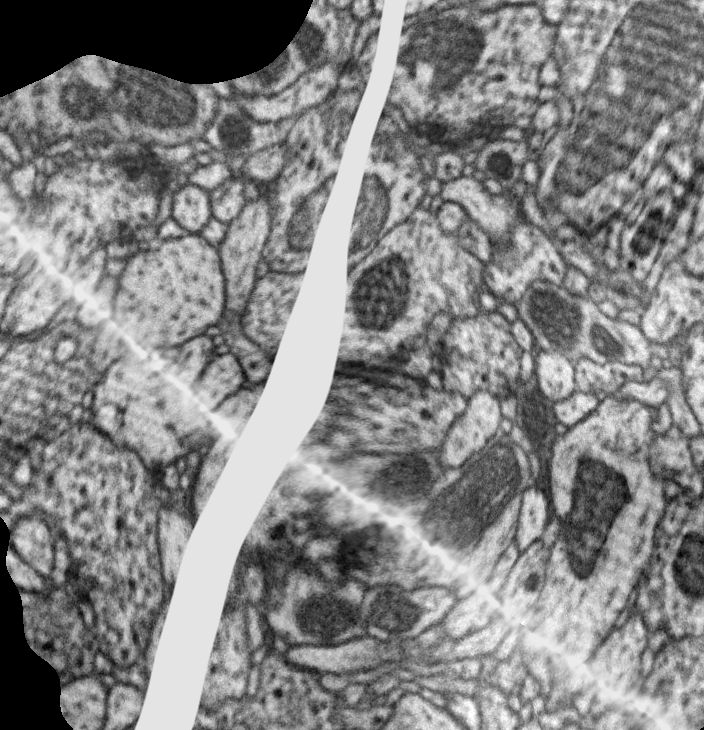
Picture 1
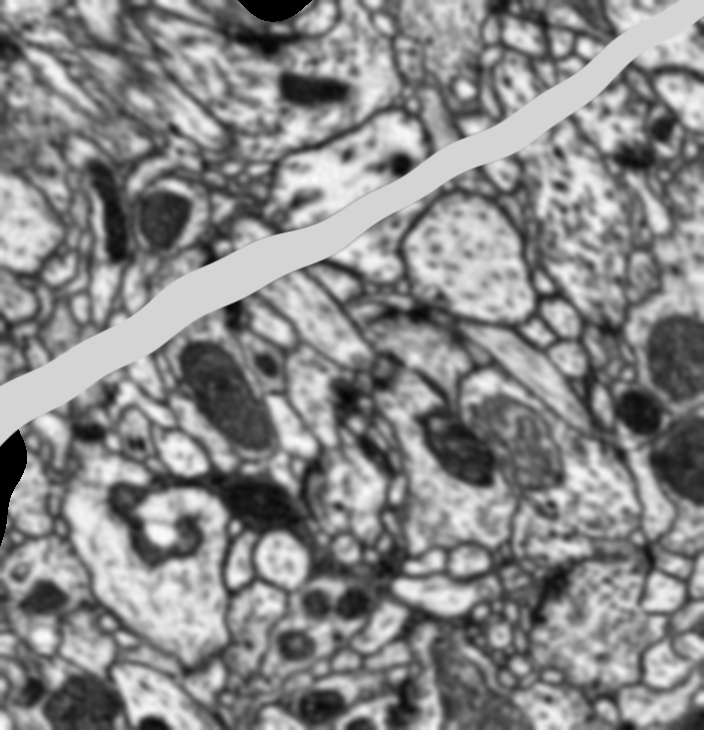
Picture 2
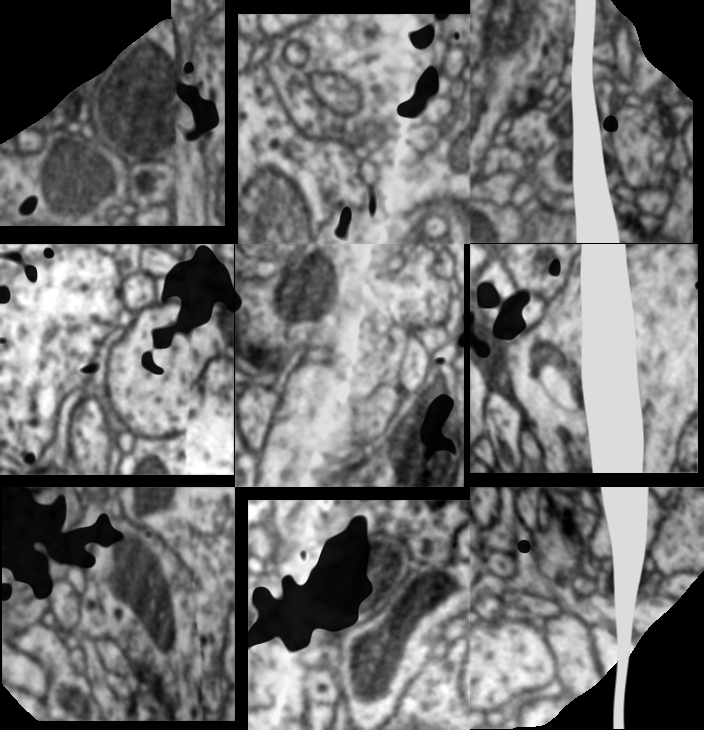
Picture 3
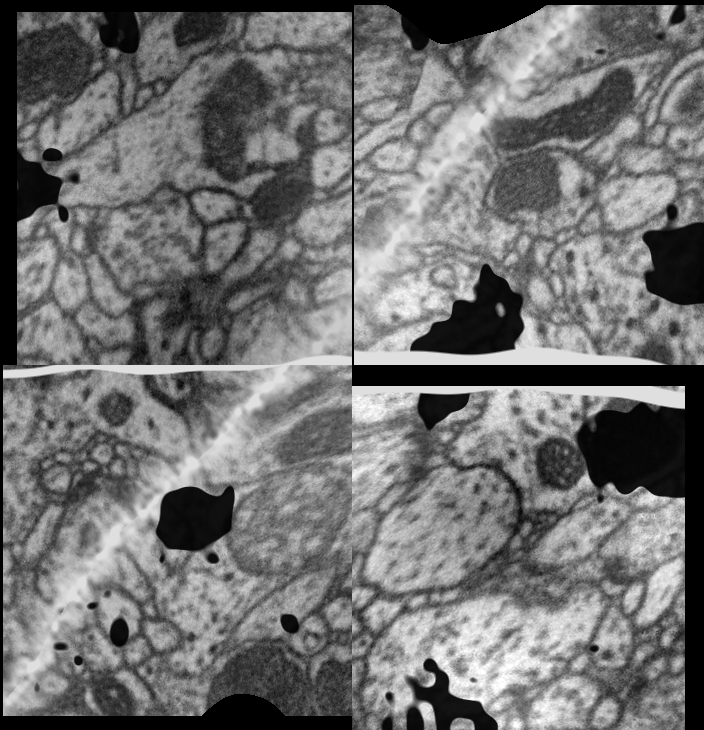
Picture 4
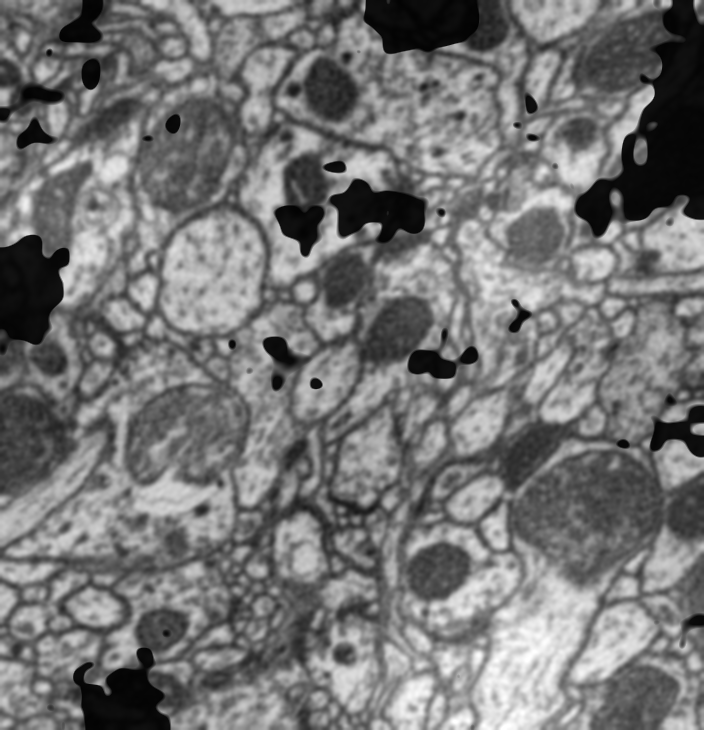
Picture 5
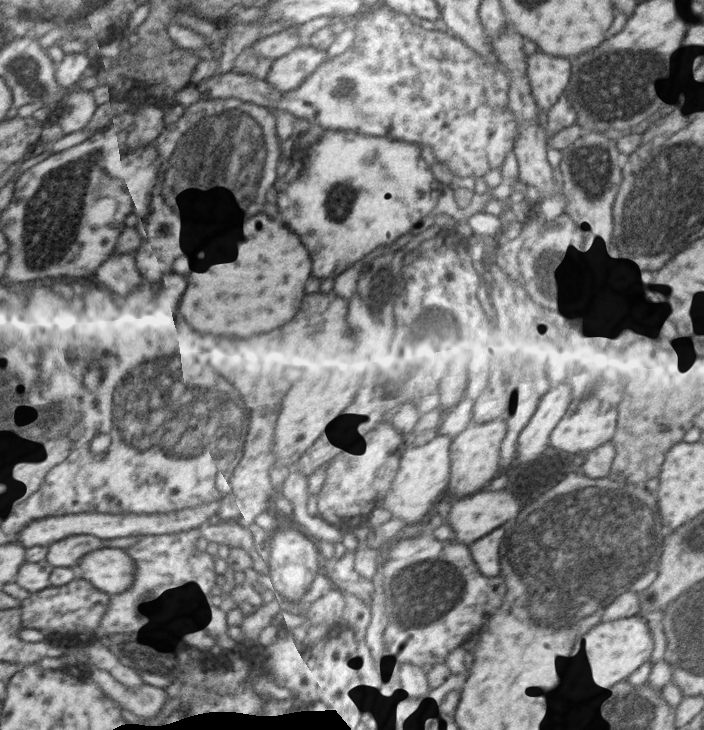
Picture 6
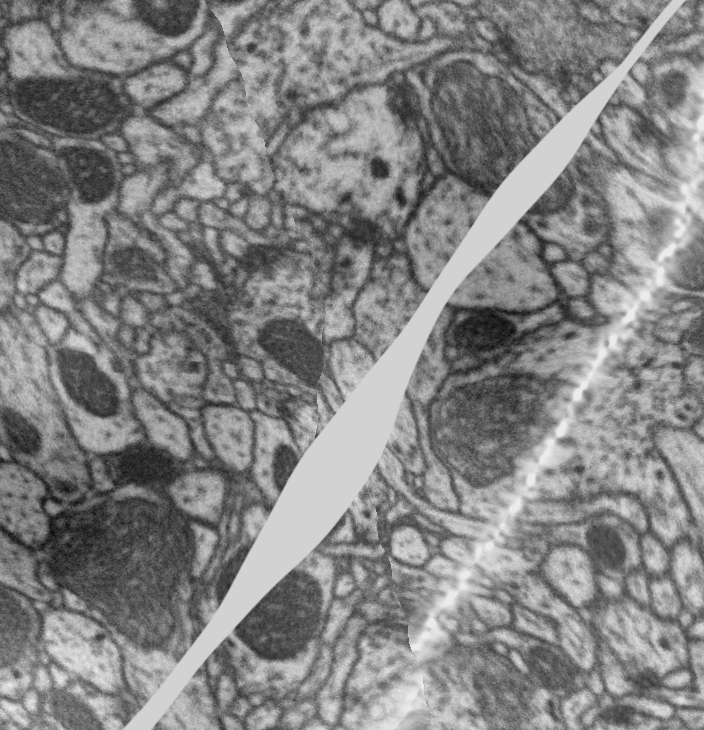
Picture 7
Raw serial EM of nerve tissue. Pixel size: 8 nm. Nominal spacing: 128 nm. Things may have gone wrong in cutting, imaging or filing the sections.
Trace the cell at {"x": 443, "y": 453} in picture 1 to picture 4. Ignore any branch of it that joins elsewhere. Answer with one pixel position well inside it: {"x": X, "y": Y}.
{"x": 338, "y": 283}

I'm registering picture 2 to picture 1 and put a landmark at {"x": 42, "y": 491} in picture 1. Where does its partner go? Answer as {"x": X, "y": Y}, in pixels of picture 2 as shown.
{"x": 356, "y": 40}

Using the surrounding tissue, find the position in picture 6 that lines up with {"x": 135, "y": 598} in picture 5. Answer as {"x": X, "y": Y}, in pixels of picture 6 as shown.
{"x": 126, "y": 562}

